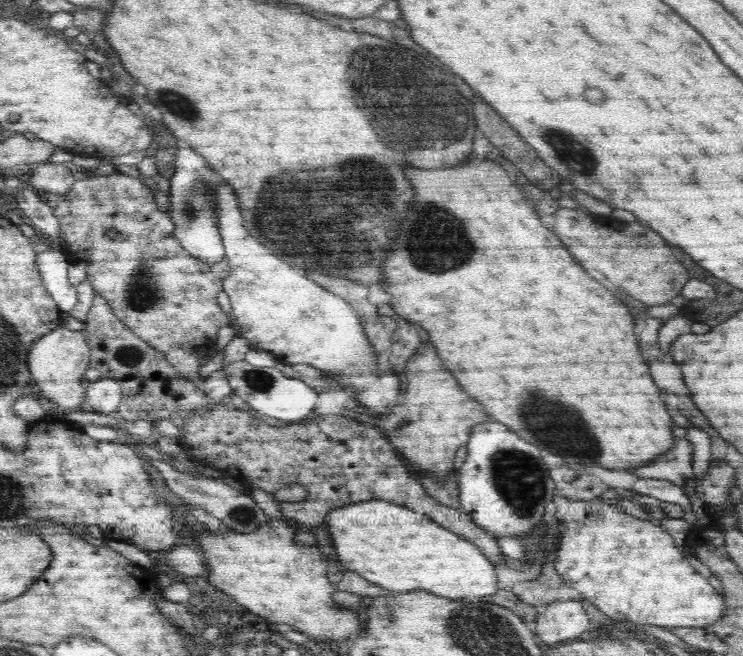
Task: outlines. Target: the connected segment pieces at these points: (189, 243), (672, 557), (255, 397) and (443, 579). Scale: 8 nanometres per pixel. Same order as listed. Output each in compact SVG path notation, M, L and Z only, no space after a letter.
M178 148L176 150L176 168L170 178L170 210L167 212L174 223L174 238L189 252L195 259L206 264L213 265L225 259L225 248L222 243L222 235L218 229L218 215L214 208L217 206L216 184L220 179L216 177L215 170L192 148Z
M558 494L553 499L556 504L556 518L568 528L562 530L558 542L558 556L554 558L556 571L566 586L576 588L583 600L594 605L606 617L621 621L635 622L637 625L706 628L719 622L727 610L724 595L718 593L710 582L689 565L674 544L674 538L666 534L660 526L638 519L622 512L614 502L600 498L572 500Z
M240 360L230 366L226 366L225 374L229 382L231 392L238 398L242 398L248 406L252 406L252 412L256 411L261 416L270 416L276 420L296 421L308 416L314 410L314 404L318 402L318 394L310 390L304 382L296 378L286 378L276 368L260 368Z
M374 499L330 510L325 520L338 561L362 578L393 593L426 590L450 600L489 598L499 592L496 568L478 546L432 522L425 514Z

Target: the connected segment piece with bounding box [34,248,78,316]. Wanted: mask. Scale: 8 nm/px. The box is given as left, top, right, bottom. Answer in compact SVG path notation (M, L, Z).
M48 248L46 252L38 254L38 262L34 264L40 270L38 273L46 285L46 291L52 295L64 316L68 315L78 302L76 287L68 281L69 263L62 250Z

